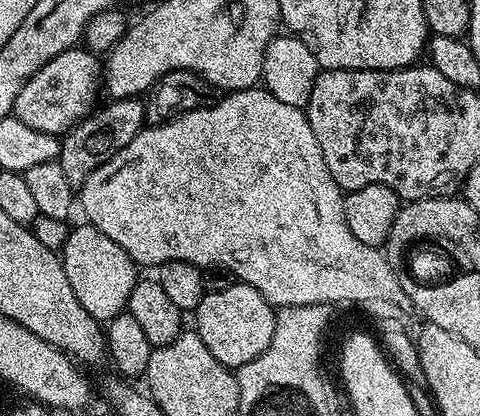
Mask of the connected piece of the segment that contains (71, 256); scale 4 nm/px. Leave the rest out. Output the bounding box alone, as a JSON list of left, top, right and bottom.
[61,224,137,324]

